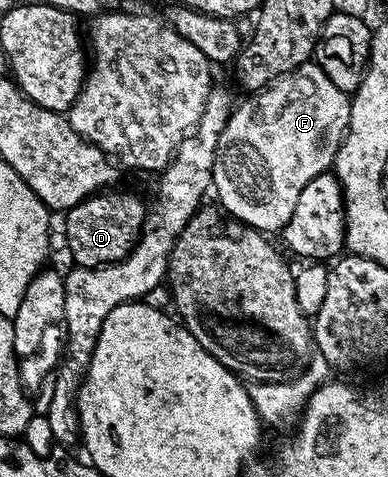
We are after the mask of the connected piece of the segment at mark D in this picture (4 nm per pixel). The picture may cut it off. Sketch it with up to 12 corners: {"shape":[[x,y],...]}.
{"shape":[[122,187],[65,217],[72,264],[98,269],[137,246],[147,205]]}

